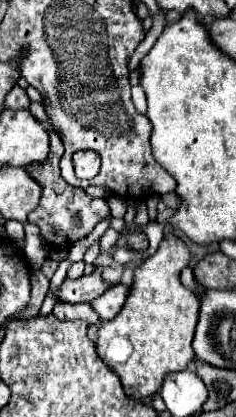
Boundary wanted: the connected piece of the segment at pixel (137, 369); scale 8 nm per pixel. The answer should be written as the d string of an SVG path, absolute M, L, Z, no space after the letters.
M171 233L165 235L155 255L133 271L133 283L121 313L99 327L97 355L119 375L127 397L151 397L159 391L165 373L183 371L195 359L191 341L199 319L199 299L179 281L187 265L187 245Z

